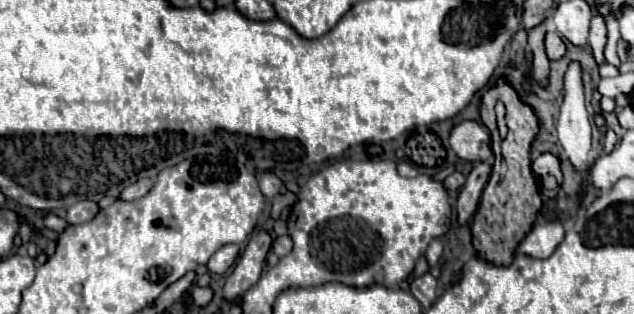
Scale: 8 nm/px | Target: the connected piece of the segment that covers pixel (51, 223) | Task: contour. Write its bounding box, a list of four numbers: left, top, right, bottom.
[43,213,67,234]

